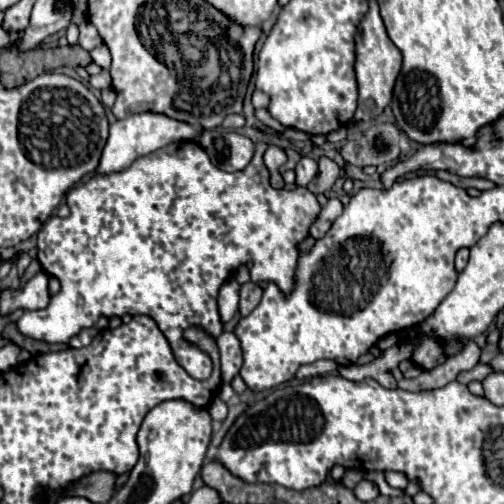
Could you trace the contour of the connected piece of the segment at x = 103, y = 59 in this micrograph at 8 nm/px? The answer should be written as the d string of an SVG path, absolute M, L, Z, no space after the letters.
M106 46L94 48L90 54L92 54L92 60L94 60L98 66L102 66L104 70L108 70L108 68L110 68L110 52L108 52L108 48L106 48Z

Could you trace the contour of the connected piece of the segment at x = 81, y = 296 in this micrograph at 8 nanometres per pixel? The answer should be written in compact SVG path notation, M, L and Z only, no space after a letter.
M174 142L168 144L156 152L150 152L146 156L140 156L130 168L120 170L120 172L112 172L112 174L94 174L88 182L80 184L78 188L72 188L66 194L66 204L70 208L70 216L68 218L58 218L58 216L50 216L44 226L38 232L38 262L42 266L42 270L50 276L56 276L60 280L60 292L56 294L56 298L50 298L48 306L42 310L28 310L22 314L22 318L18 320L18 330L34 340L44 340L44 342L64 342L68 344L72 336L76 336L82 328L92 328L96 324L96 320L102 316L112 318L112 316L124 316L124 314L146 314L152 320L156 320L158 328L162 330L162 334L166 336L176 362L196 380L206 380L212 372L212 362L208 360L208 356L204 356L204 352L192 344L188 344L184 340L184 330L190 326L202 326L212 338L218 338L222 332L222 322L220 322L220 314L218 314L218 290L220 286L234 274L234 270L240 264L248 264L252 262L252 278L254 282L266 282L272 280L280 286L282 292L290 292L294 286L294 270L296 270L296 262L298 262L298 244L308 236L308 228L310 224L316 220L316 216L320 214L320 204L316 200L316 196L304 188L298 190L276 190L270 186L270 172L262 160L264 150L268 146L264 142L256 144L256 154L252 158L252 162L248 164L248 168L228 174L220 168L216 168L208 154L200 148L198 142Z

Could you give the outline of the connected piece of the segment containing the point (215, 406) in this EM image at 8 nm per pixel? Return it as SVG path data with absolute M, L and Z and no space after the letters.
M216 396L216 400L212 400L212 404L208 406L208 412L210 412L210 416L214 418L214 420L224 420L226 418L226 414L228 414L228 406Z

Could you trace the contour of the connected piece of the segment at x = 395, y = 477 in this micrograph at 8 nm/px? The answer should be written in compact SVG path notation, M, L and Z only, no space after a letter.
M384 472L384 476L386 476L386 482L392 486L392 488L406 488L408 486L408 478L406 478L406 474L402 474L402 472Z

